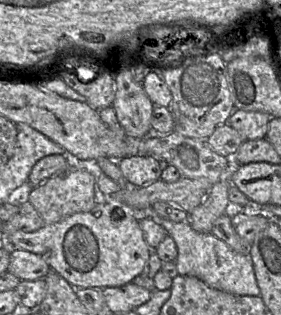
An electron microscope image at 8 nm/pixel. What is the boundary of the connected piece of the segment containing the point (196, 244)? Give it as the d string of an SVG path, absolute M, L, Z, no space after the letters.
M153 210L141 214L155 219L176 243L178 249L175 260L178 274L197 277L214 289L237 296L260 296L253 264L248 254L232 250L224 241L212 233L200 233L194 230L188 221L173 222L160 218Z

